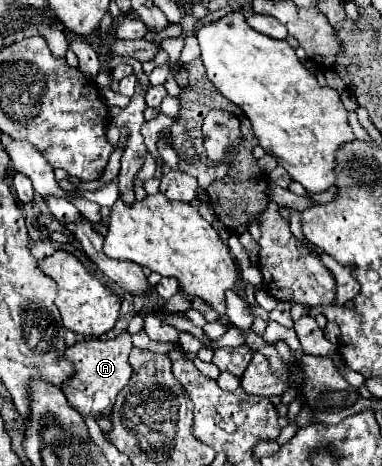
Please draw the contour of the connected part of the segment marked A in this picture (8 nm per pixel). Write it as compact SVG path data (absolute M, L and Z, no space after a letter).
M123 332L115 338L93 338L93 340L85 340L85 342L77 342L73 346L69 346L65 350L67 358L77 366L75 374L69 382L63 384L63 394L67 396L69 404L81 414L81 416L93 416L93 418L101 418L101 416L109 416L113 406L115 406L115 398L117 394L127 386L133 368L129 364L129 352L131 352L133 344L131 344L131 334Z

